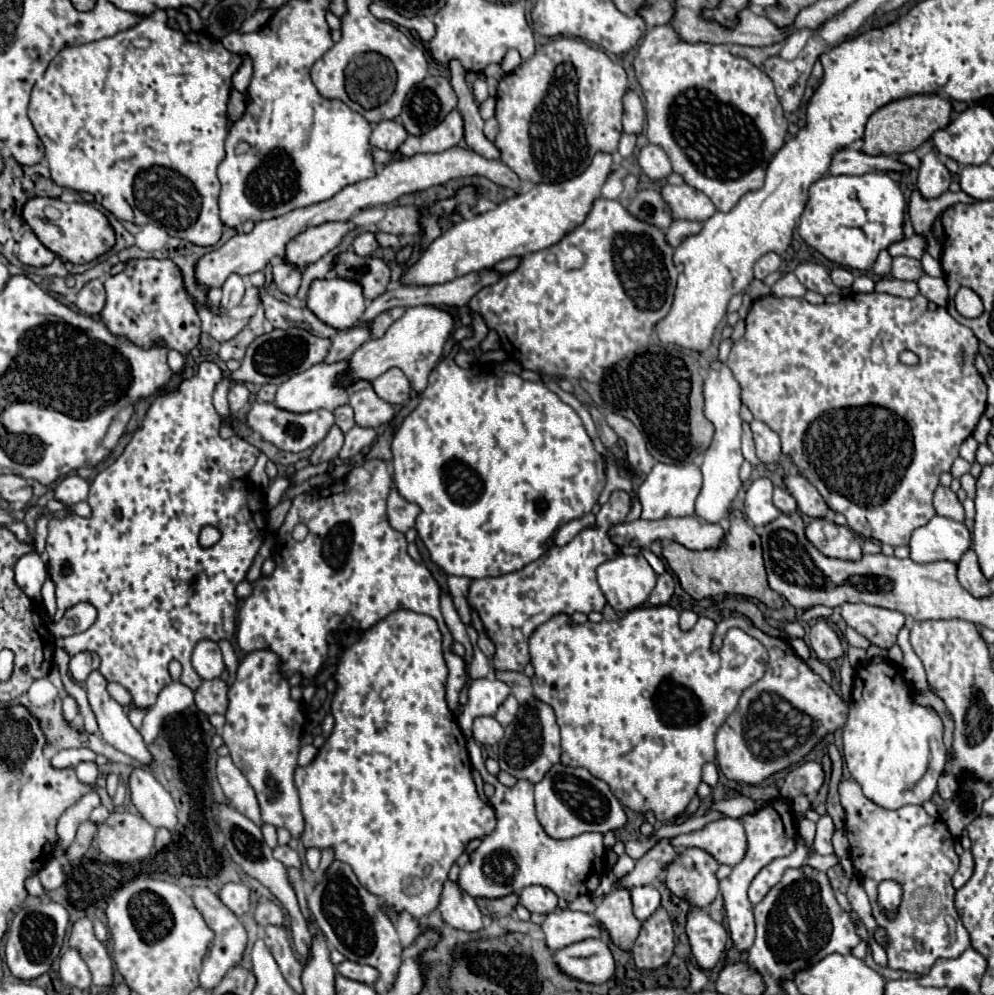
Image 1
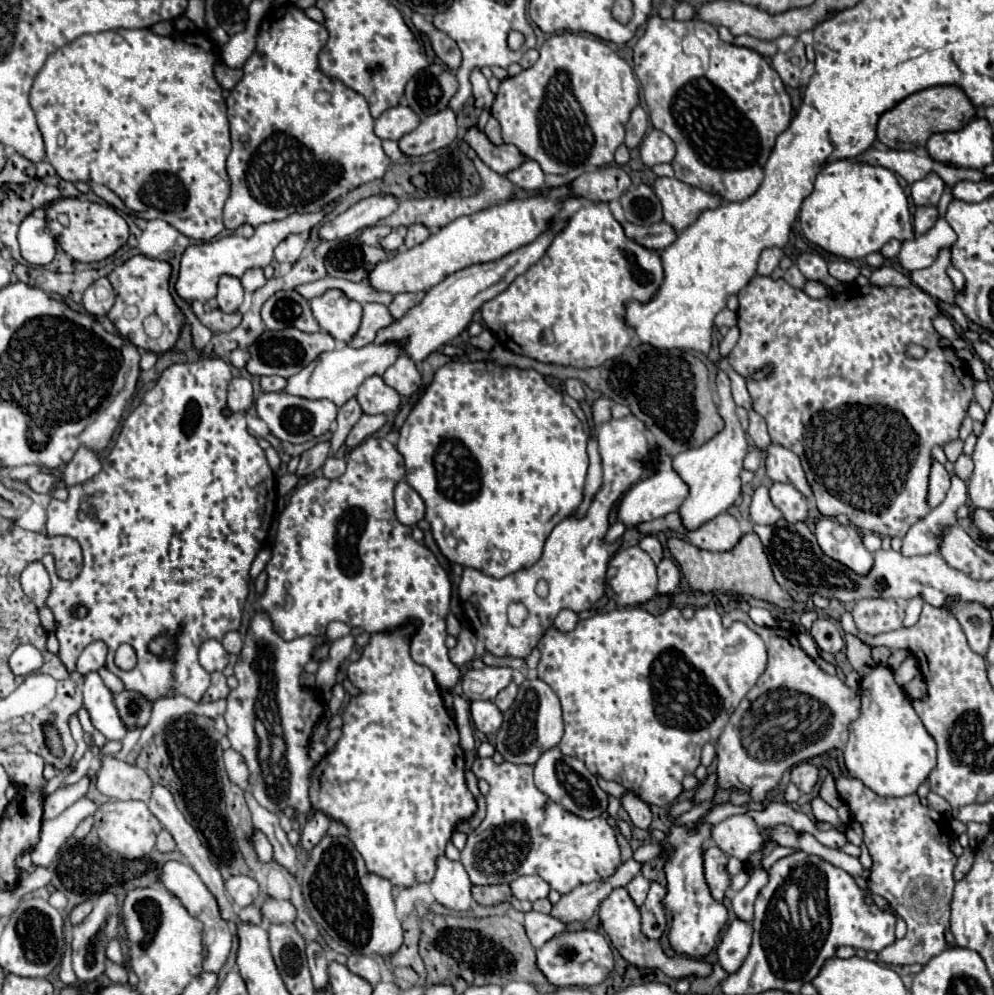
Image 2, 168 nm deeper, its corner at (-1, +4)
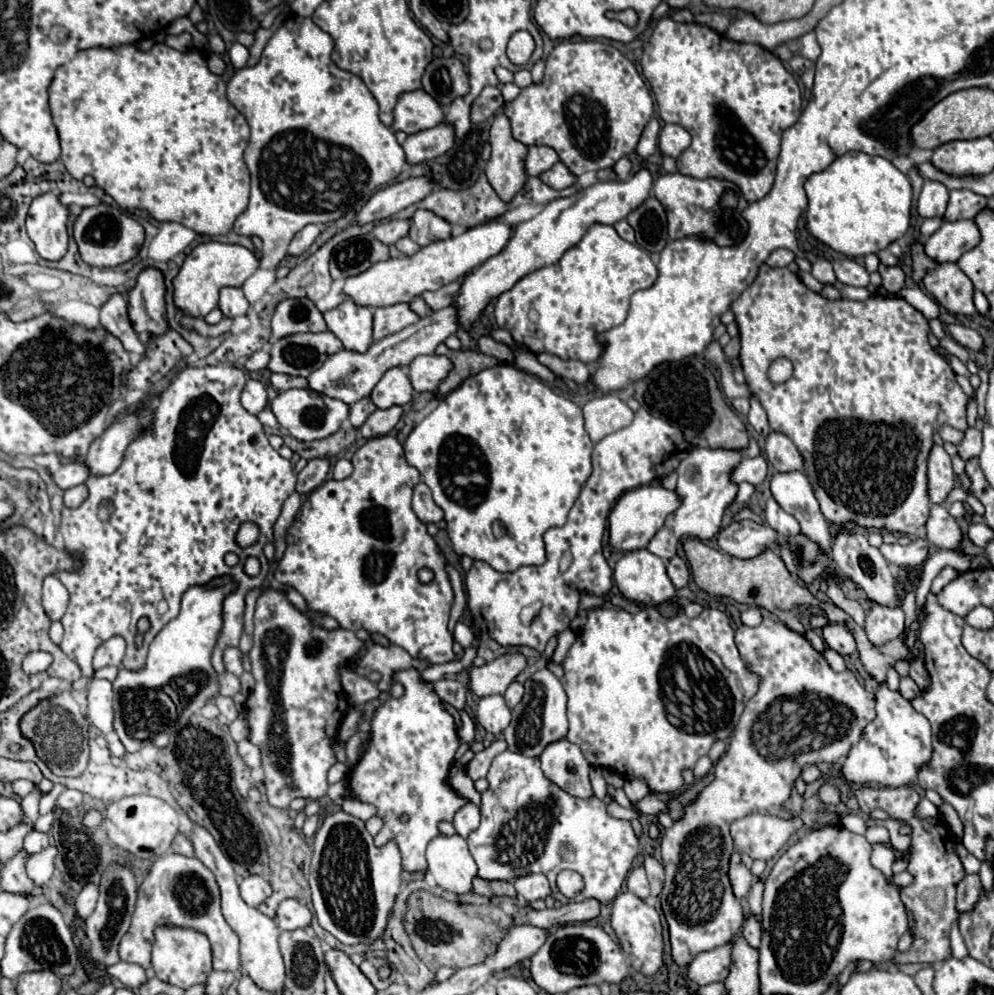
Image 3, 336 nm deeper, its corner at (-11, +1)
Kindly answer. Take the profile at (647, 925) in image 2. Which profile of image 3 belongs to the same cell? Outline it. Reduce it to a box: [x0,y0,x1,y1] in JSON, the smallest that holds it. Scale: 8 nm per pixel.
[643,856,665,896]

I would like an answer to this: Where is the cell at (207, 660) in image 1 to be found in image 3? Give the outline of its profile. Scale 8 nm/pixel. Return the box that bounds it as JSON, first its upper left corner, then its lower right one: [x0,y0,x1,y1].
[223,648,245,676]

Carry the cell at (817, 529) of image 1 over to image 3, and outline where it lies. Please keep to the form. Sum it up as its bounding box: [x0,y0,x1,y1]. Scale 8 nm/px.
[831,530,899,608]

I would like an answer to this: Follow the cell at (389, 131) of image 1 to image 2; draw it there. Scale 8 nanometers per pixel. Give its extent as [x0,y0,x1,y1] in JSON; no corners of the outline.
[375,107,419,141]

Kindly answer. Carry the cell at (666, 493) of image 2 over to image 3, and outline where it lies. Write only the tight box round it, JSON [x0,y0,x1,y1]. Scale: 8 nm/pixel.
[609,486,681,552]

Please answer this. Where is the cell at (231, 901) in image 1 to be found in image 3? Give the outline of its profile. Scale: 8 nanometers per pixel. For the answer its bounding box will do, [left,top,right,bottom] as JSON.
[239,876,271,906]

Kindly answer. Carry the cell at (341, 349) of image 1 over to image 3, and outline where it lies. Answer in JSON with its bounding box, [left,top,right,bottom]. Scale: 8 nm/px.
[373,304,419,340]

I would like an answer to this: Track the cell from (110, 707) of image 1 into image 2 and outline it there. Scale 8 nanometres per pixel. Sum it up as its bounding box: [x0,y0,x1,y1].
[83,673,127,741]

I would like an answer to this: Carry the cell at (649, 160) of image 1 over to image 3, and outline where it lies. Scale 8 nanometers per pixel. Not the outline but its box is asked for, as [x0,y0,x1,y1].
[659,124,691,158]

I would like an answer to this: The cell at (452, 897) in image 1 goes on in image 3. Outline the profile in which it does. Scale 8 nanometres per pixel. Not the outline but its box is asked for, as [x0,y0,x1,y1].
[427,834,477,894]

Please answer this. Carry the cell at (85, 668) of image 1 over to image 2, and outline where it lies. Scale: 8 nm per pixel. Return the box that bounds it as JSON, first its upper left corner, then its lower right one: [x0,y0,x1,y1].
[77,641,107,675]

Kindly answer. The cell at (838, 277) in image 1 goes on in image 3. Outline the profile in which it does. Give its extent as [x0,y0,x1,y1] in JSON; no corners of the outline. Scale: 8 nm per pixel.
[833,258,869,286]

